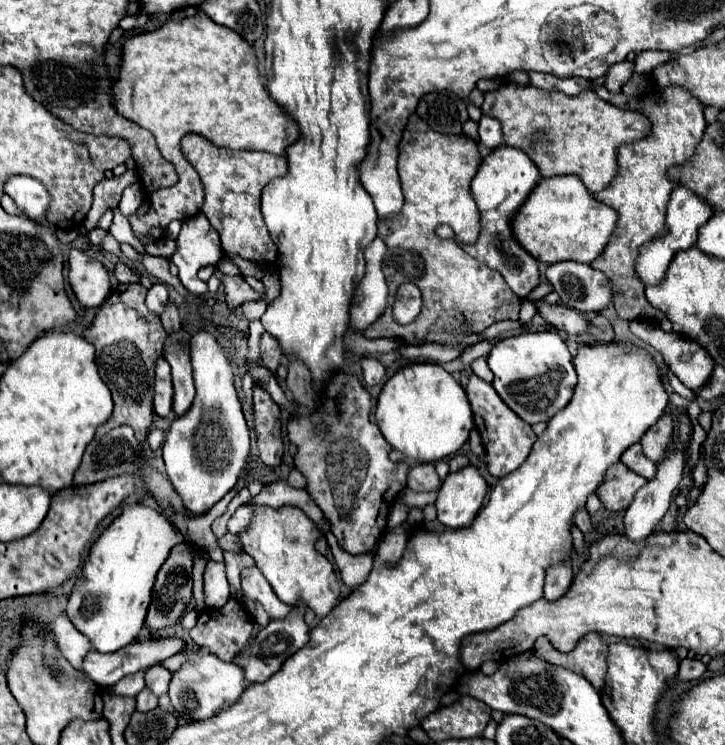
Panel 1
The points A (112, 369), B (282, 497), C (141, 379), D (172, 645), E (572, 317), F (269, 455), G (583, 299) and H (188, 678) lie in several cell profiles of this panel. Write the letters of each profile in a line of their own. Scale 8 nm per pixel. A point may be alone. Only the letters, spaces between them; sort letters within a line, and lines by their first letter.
A C
B
D
E
F
G
H

